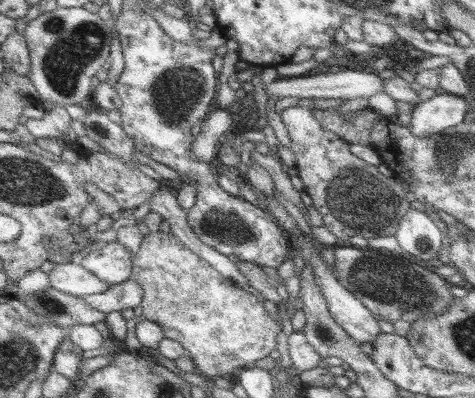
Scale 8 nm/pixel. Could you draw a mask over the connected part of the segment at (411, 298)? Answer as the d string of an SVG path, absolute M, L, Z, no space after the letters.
M352 246L334 247L334 255L332 274L376 318L392 322L403 320L412 324L418 319L436 317L454 303L454 296L450 294L452 285L446 279L435 274L434 269L405 255L382 254L370 248L358 249Z

